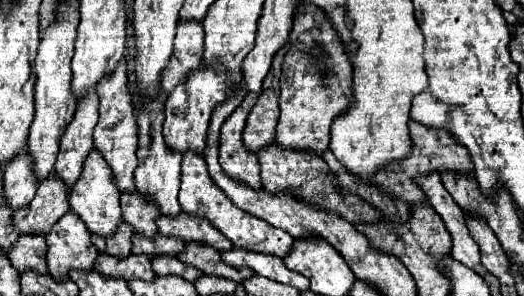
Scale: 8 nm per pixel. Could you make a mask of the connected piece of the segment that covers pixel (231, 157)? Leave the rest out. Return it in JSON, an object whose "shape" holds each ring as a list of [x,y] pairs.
{"shape":[[[247,93],[243,103],[229,115],[229,119],[221,127],[221,149],[219,149],[219,161],[221,167],[235,179],[247,183],[253,189],[261,189],[261,179],[259,179],[259,163],[257,163],[257,153],[249,153],[245,149],[241,135],[243,127],[247,121],[247,113],[257,101],[259,93]]]}

